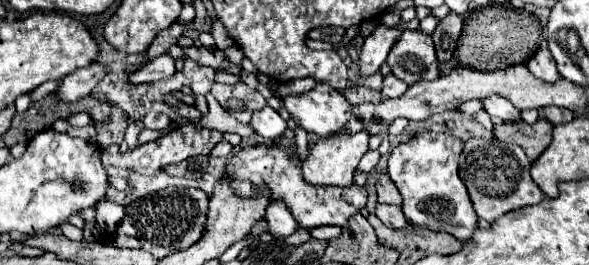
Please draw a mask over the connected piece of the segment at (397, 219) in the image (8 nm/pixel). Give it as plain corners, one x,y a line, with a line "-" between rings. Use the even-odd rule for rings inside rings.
377,204
377,210
375,210
377,218
389,226
389,228
403,228
407,224
407,220
403,222
403,212
399,206
391,206
391,204

